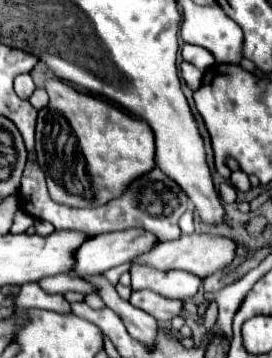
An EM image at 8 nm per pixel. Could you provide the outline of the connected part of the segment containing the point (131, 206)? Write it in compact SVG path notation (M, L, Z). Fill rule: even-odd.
M28 160L18 196L20 196L22 210L30 214L32 218L46 220L54 224L56 230L82 230L90 236L126 230L126 228L144 228L154 232L160 240L172 240L180 236L178 218L188 208L188 196L184 194L184 190L176 182L172 182L172 178L168 178L158 166L154 166L148 174L142 174L136 180L132 180L130 186L124 190L124 194L118 196L116 200L98 208L80 210L80 208L68 208L68 206L52 202L52 198L48 196L44 172L36 164L36 160Z

